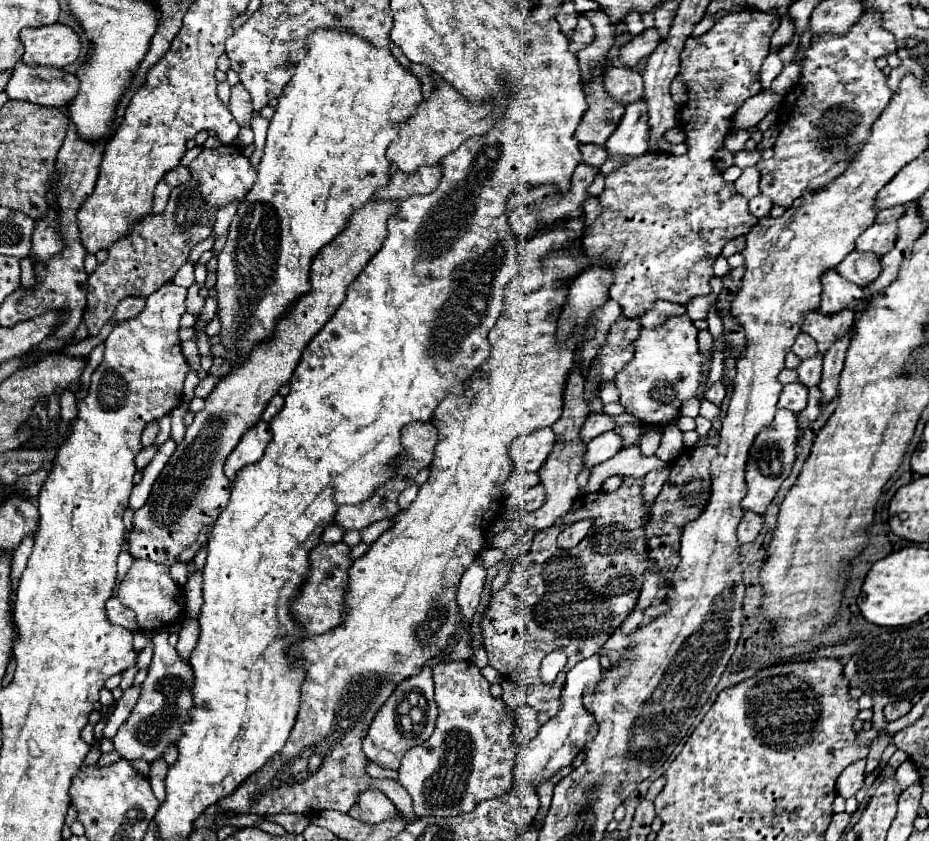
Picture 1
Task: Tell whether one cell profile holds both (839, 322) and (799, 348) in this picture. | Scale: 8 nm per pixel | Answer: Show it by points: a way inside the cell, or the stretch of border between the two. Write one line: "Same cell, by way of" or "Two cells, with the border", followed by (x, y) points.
Two cells, with the border (801, 332), (808, 333), (808, 335), (811, 335), (816, 340), (817, 352)

